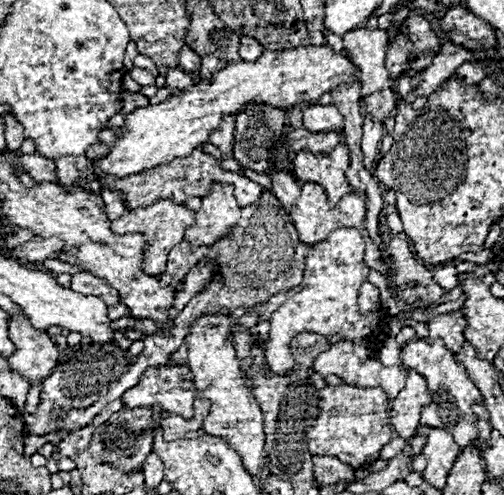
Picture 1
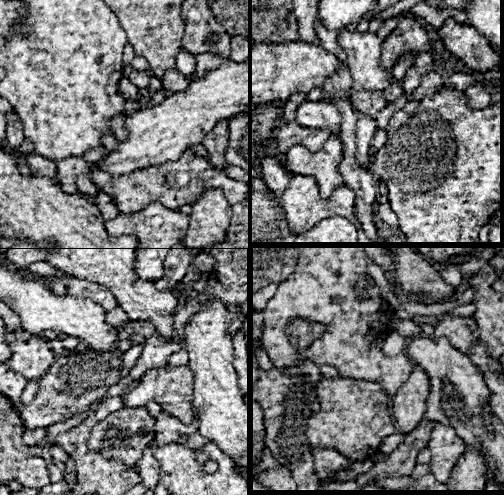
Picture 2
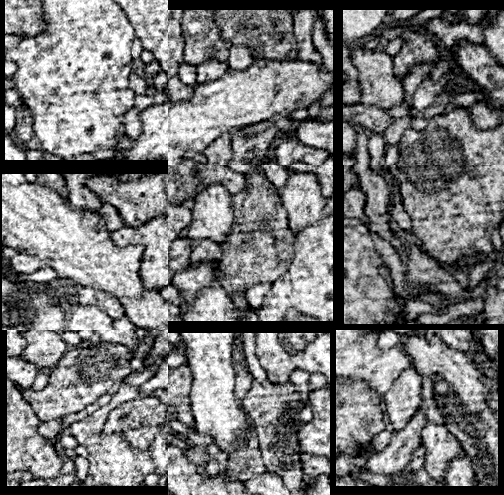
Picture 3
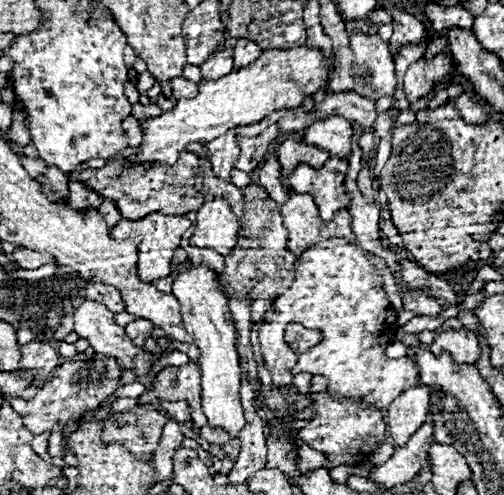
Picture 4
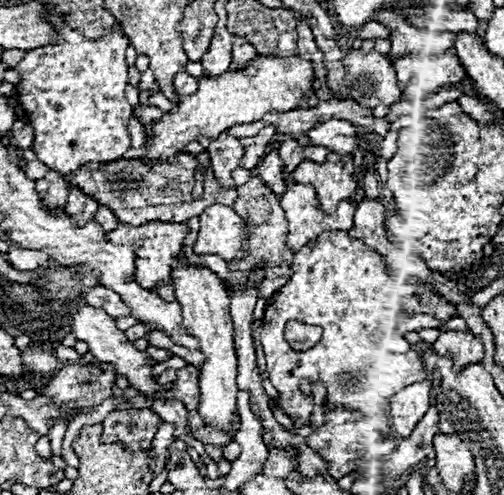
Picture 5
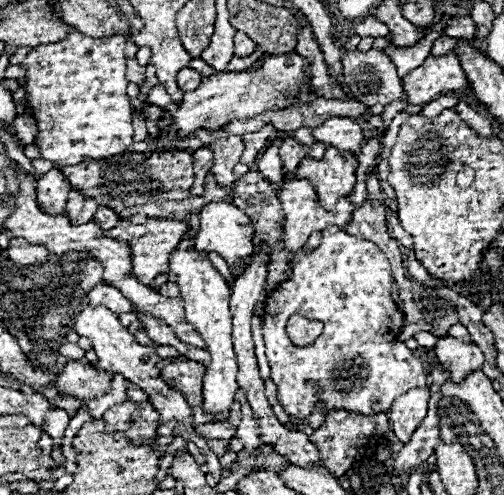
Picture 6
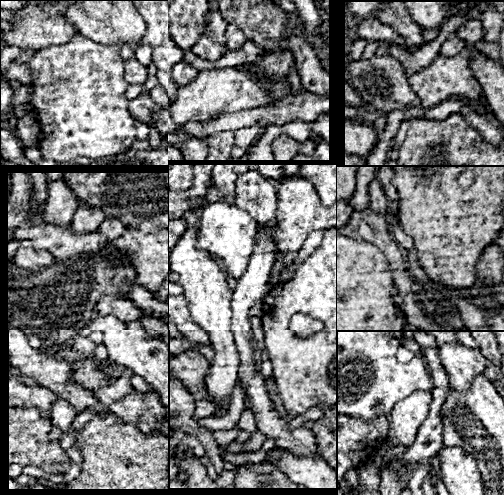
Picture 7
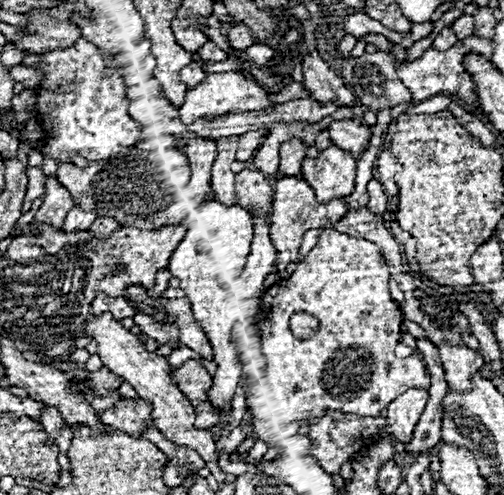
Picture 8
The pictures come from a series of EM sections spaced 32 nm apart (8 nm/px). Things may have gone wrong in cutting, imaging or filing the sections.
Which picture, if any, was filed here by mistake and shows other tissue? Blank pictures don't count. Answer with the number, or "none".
none

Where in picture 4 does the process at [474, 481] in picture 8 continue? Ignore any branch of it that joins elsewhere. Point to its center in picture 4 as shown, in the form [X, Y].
[449, 468]

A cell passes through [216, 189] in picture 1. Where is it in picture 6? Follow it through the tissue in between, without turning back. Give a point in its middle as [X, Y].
[225, 230]

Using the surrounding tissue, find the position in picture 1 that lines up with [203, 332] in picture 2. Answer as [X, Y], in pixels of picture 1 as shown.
[205, 333]

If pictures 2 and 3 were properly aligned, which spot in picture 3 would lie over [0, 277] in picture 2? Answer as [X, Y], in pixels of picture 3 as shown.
[6, 285]

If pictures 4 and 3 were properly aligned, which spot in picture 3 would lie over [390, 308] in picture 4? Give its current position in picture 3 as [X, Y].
[398, 300]

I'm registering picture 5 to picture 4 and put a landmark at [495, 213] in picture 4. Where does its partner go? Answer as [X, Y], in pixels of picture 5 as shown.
[501, 203]

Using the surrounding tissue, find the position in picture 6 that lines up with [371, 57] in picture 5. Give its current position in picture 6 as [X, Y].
[372, 53]

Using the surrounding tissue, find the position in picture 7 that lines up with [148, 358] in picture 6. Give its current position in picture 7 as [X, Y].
[157, 351]

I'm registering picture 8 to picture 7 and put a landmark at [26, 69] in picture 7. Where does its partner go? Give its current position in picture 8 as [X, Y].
[27, 71]

